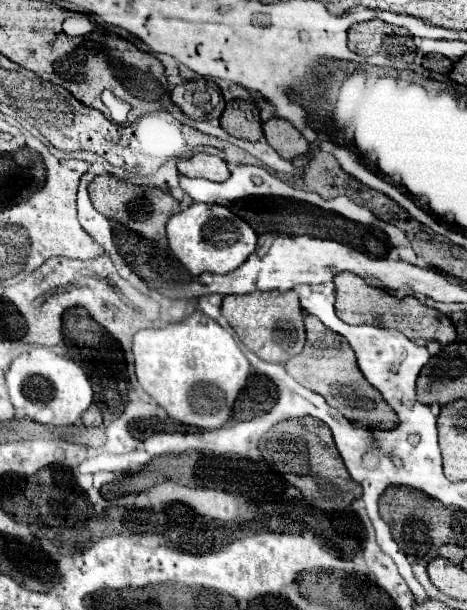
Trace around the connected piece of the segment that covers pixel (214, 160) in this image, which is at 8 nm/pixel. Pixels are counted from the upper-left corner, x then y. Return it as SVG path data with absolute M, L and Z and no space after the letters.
M196 153L190 159L178 161L178 171L184 177L202 177L216 183L226 181L230 177L228 165L220 157L206 155L206 153Z

